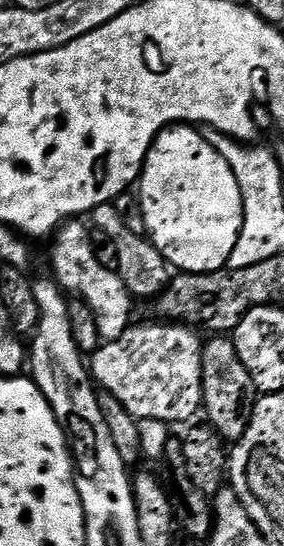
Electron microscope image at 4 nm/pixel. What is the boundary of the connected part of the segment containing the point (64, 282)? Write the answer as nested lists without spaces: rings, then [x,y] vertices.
[[[84,222],[65,223],[51,241],[51,243],[53,242],[52,264],[56,267],[54,279],[65,293],[88,304],[96,319],[101,341],[117,340],[122,338],[122,334],[130,327],[130,321],[133,319],[131,316],[134,298],[126,290],[119,272],[108,270],[102,266],[101,262],[98,262],[89,225],[80,223]]]

